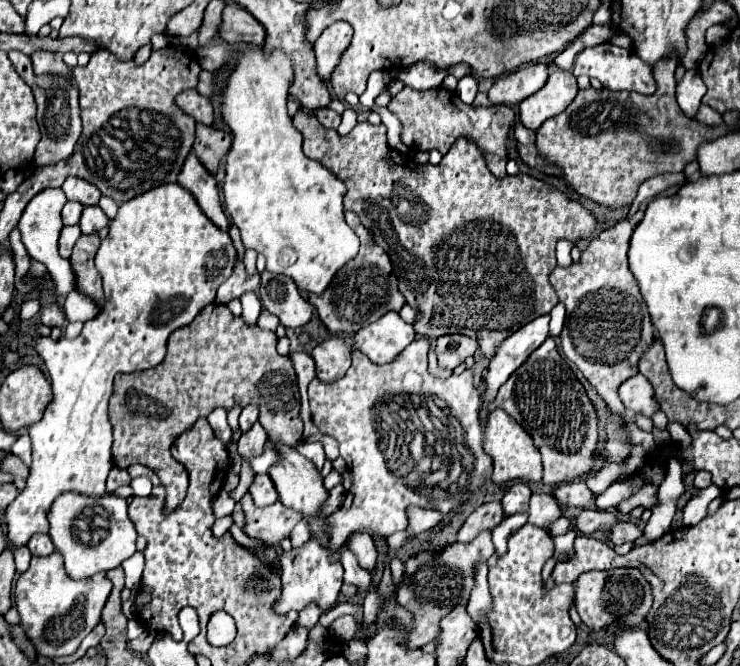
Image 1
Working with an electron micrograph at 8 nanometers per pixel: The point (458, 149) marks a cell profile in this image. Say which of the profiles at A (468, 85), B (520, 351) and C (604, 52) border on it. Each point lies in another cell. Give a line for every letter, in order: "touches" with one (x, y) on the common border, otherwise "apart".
A: apart
B: touches (517, 330)
C: apart

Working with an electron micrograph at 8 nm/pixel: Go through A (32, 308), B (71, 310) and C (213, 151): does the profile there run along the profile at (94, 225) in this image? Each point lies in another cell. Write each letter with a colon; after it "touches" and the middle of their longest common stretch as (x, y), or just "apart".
A: apart
B: apart
C: apart

